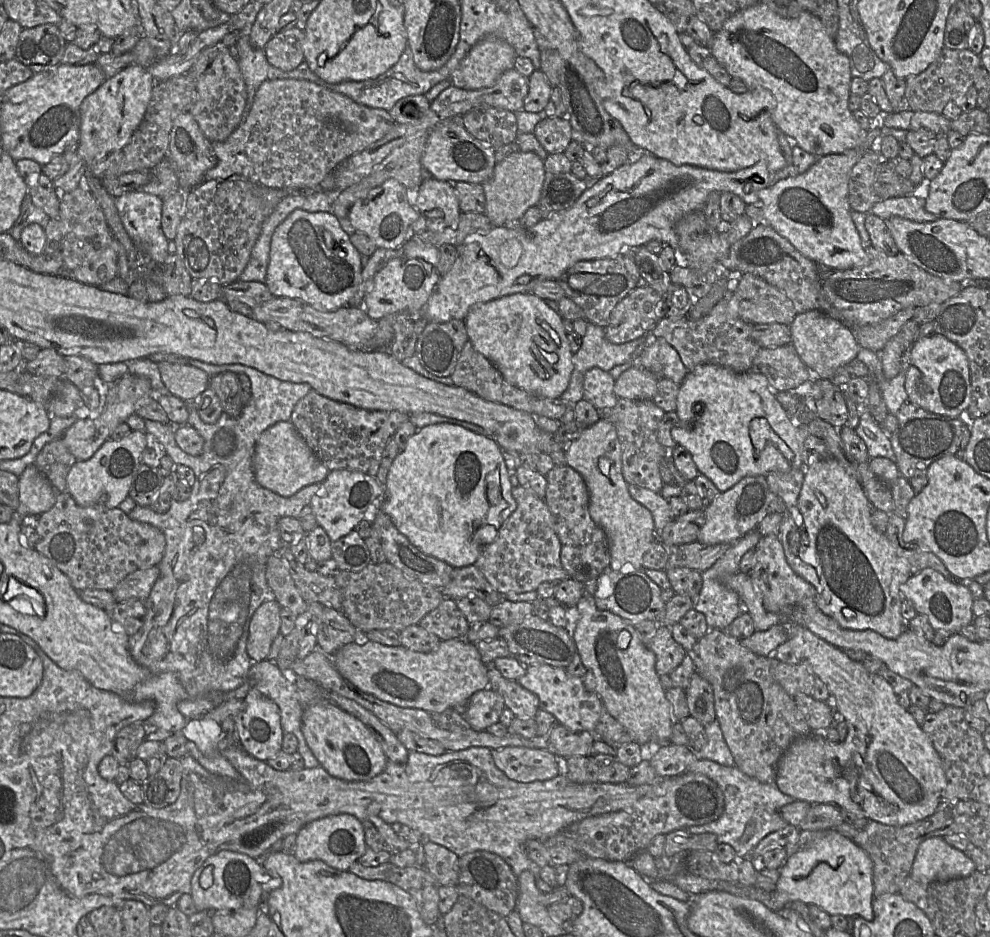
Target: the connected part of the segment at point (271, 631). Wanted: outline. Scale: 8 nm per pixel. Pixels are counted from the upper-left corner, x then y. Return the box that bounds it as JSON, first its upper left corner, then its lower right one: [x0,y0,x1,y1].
[246,600,281,663]

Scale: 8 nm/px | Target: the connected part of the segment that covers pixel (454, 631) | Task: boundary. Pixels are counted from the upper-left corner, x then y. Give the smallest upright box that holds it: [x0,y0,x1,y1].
[418,598,470,639]

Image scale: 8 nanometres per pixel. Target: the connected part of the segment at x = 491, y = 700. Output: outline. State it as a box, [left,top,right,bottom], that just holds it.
[463,686,504,731]

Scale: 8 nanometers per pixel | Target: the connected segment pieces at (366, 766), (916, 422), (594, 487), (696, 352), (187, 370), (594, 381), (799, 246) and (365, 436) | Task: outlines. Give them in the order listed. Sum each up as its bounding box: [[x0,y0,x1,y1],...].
[[302,701,388,781],[890,402,965,480],[566,418,655,571],[652,291,762,372],[158,362,209,402],[584,367,618,411],[745,128,881,270],[291,389,409,477]]

